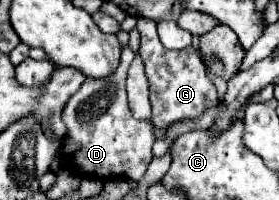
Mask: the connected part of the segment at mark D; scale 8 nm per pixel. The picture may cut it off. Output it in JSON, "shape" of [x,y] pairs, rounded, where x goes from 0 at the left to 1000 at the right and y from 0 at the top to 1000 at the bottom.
{"shape":[[[441,235],[419,365],[384,385],[384,405],[333,405],[326,385],[305,395],[290,445],[254,485],[254,515],[240,515],[240,535],[226,545],[226,605],[247,665],[219,755],[233,785],[247,785],[247,825],[262,825],[305,885],[448,885],[491,905],[498,885],[513,885],[527,825],[548,795],[548,625],[541,605],[491,605],[484,585],[470,585],[455,525],[448,395],[470,305],[477,255],[462,235]]]}

